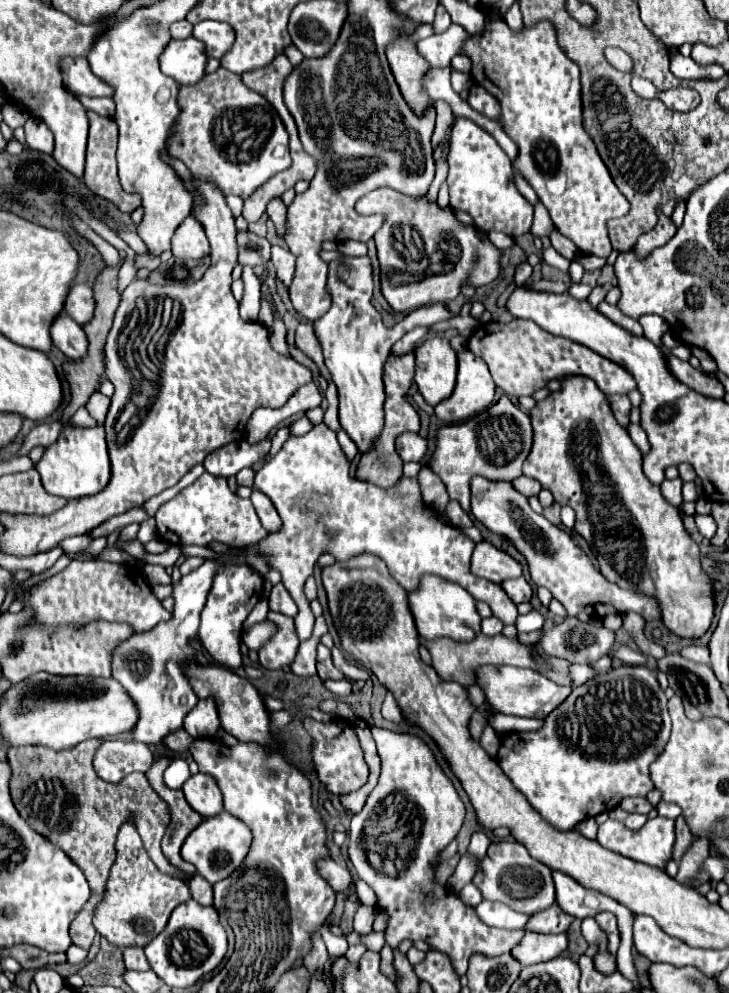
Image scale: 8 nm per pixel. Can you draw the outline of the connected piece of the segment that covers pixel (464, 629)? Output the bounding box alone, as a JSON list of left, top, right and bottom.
[408,576,480,642]

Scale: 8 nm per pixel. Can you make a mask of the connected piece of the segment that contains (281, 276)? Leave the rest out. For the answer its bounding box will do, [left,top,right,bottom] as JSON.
[272,246,296,290]

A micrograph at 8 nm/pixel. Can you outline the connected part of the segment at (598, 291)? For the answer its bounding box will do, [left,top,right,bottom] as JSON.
[588,284,612,308]

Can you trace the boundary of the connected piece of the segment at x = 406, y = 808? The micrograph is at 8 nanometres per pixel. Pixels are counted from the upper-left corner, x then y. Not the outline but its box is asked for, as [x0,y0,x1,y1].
[346,726,524,976]

